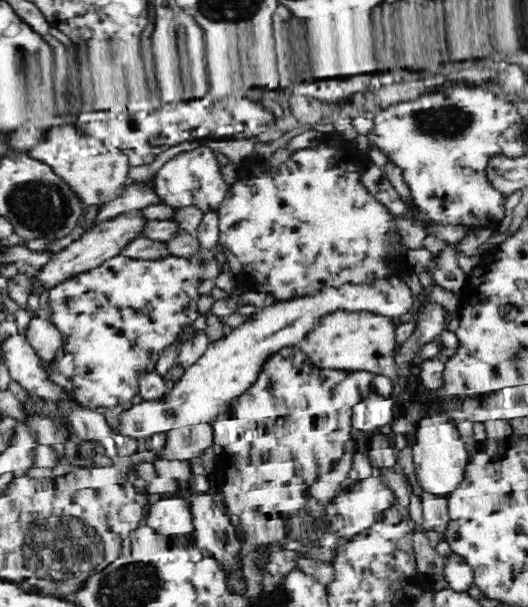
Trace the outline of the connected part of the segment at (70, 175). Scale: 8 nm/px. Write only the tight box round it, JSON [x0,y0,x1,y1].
[24,124,130,207]

